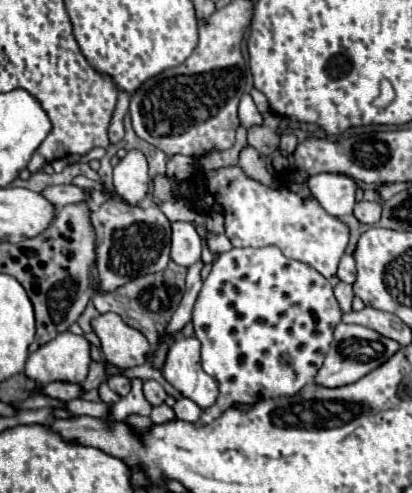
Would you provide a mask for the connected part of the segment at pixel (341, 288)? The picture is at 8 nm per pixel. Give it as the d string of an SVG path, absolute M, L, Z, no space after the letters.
M339 282L335 286L335 298L339 300L339 306L343 312L351 310L351 300L353 300L353 288L347 282Z

